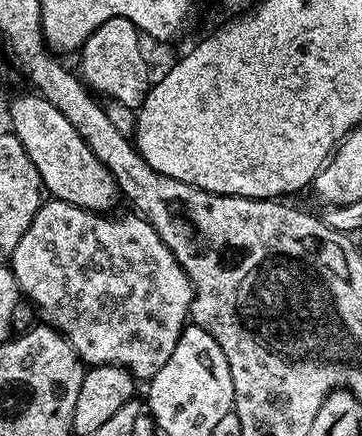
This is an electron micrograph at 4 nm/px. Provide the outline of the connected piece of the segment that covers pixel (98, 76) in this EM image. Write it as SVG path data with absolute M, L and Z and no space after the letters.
M113 17L100 23L100 27L96 27L92 35L88 35L77 54L79 57L76 73L83 86L95 94L103 93L110 101L118 101L124 107L137 110L138 106L144 103L152 84L150 65L142 54L138 37L140 38L140 31L123 17Z

